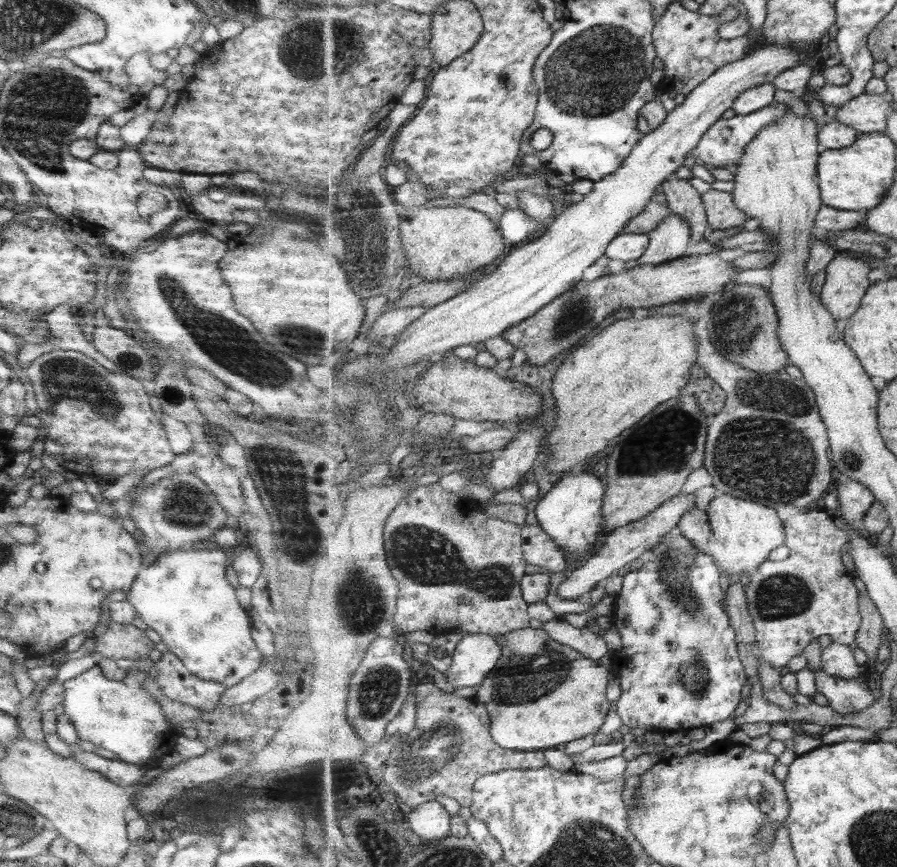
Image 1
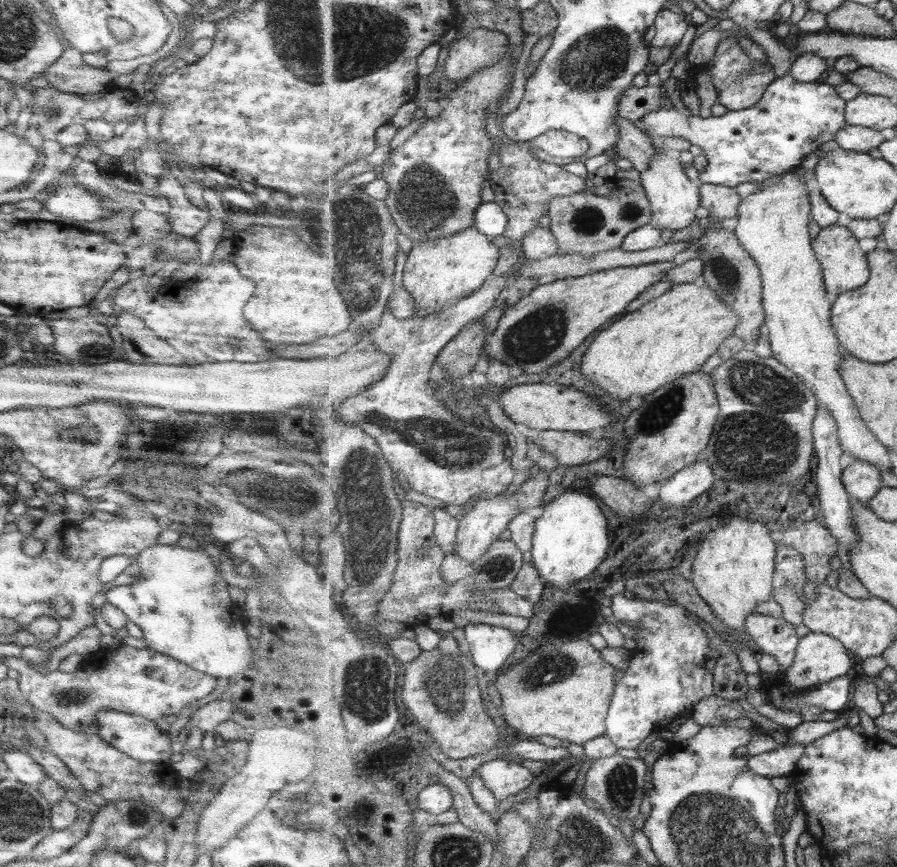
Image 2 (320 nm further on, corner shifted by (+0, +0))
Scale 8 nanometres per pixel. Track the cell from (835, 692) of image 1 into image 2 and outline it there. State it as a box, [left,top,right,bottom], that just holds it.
[746,613,800,668]

